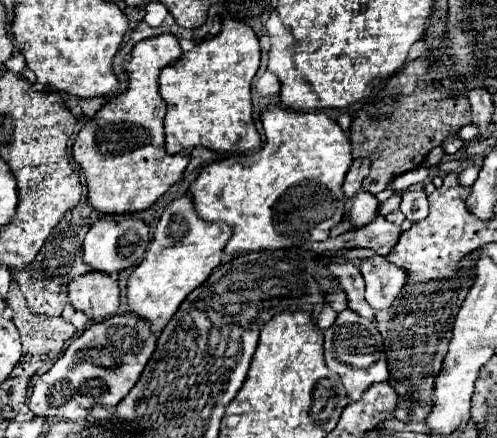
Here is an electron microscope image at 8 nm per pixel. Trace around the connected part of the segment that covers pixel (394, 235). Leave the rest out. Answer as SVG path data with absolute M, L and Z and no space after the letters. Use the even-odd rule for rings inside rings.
M383 216L369 222L365 228L355 232L345 232L337 238L329 238L325 242L309 242L301 244L301 248L317 248L317 252L343 250L343 248L371 248L381 256L387 256L401 236L401 228L387 222Z

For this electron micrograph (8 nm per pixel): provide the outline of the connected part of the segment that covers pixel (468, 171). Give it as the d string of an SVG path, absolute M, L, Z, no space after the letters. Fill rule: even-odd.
M477 164L465 168L465 170L459 174L459 186L461 186L461 188L471 188L473 182L477 180L477 172L479 172L479 166L477 166Z

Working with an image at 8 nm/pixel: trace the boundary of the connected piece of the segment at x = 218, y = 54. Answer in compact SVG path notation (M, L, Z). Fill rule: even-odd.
M225 20L221 32L185 52L179 62L167 66L159 74L159 92L167 104L165 114L165 150L169 154L187 152L193 148L209 148L221 154L245 154L261 146L259 132L251 116L251 80L259 68L259 40L255 32L235 20Z

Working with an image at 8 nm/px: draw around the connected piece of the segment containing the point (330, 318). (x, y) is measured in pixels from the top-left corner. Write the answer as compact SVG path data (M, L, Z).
M326 304L321 312L318 314L316 325L319 329L329 328L337 318L337 313L330 304Z

